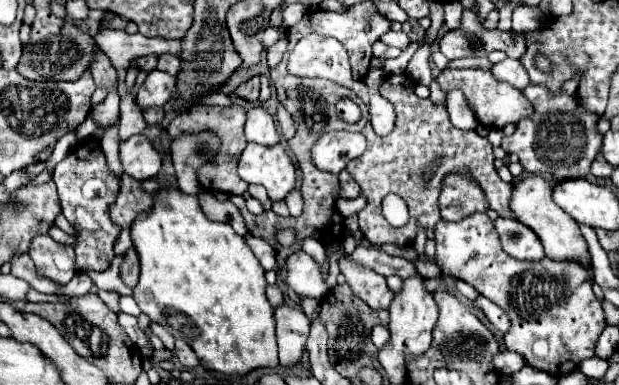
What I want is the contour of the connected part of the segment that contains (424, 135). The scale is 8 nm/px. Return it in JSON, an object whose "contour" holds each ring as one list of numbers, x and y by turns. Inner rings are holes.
{"contour":[[390,74,384,78,384,82,380,84,380,96,394,104,396,126,388,136,376,136,372,126,366,126,362,130,368,142,364,154,348,162,348,172,360,184,362,194,368,196,366,208,358,212,362,234,376,246,382,246,388,242,398,246,408,246,410,242,414,242,418,220,424,228,434,228,438,224,440,220,438,196,440,196,442,180,446,174,452,174,452,172,470,172,478,182,478,186,482,188,482,192,486,194,490,208,504,218,514,218,508,208,512,184,506,184,496,174,492,144,486,138,478,136,474,130,470,132,456,130,448,120,446,106,434,104,430,98,428,100,418,98,414,94,414,86,416,84,408,74],[432,164,436,164,436,176,426,184,422,174],[390,192,396,192,398,196,402,196,410,212,410,222,400,228,390,226,380,212,382,200]]}

